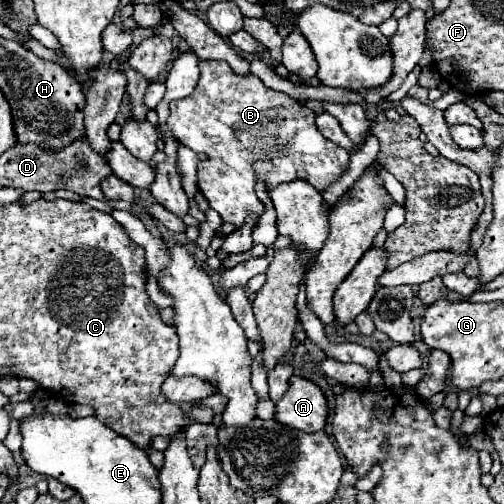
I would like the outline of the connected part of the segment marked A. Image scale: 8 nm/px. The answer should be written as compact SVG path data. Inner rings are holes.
M291 376L289 390L275 404L275 420L303 432L323 430L327 420L327 400L311 380Z

